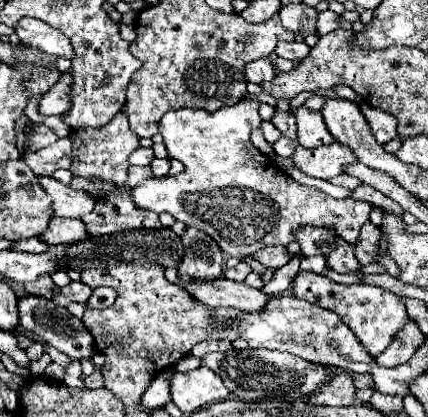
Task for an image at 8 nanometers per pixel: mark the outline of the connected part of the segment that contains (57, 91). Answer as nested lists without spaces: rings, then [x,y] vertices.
[[[62,73],[60,81],[42,95],[40,99],[40,113],[42,115],[62,115],[70,107],[70,85],[72,85],[72,73]]]

